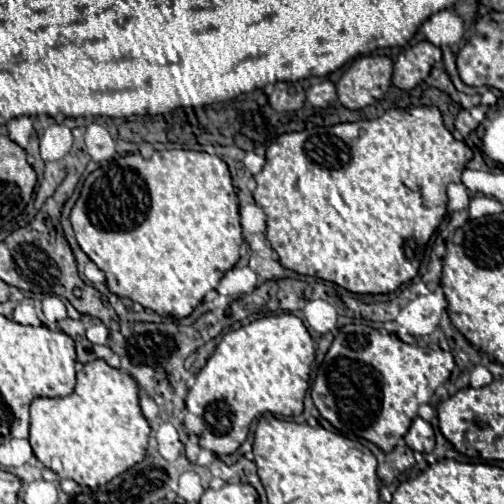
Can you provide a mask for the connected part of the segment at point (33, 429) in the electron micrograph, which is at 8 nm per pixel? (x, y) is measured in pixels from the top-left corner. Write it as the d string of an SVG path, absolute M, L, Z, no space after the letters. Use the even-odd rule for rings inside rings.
M96 359L86 363L76 373L76 387L68 397L50 399L50 397L36 397L30 403L30 437L28 443L34 455L44 463L44 467L58 473L62 479L72 479L78 485L96 487L112 481L132 465L140 463L146 455L150 425L140 411L138 401L138 383L120 369L110 367L106 361Z

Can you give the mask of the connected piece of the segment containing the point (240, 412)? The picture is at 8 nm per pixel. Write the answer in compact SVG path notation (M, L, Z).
M292 313L260 317L258 321L252 321L240 329L228 331L216 345L216 351L210 355L206 365L198 371L196 383L186 397L186 429L190 433L196 433L200 439L200 447L208 451L216 455L234 453L248 437L250 423L262 413L274 413L284 417L294 417L302 413L302 399L308 389L310 365L314 357L314 341L304 323Z

